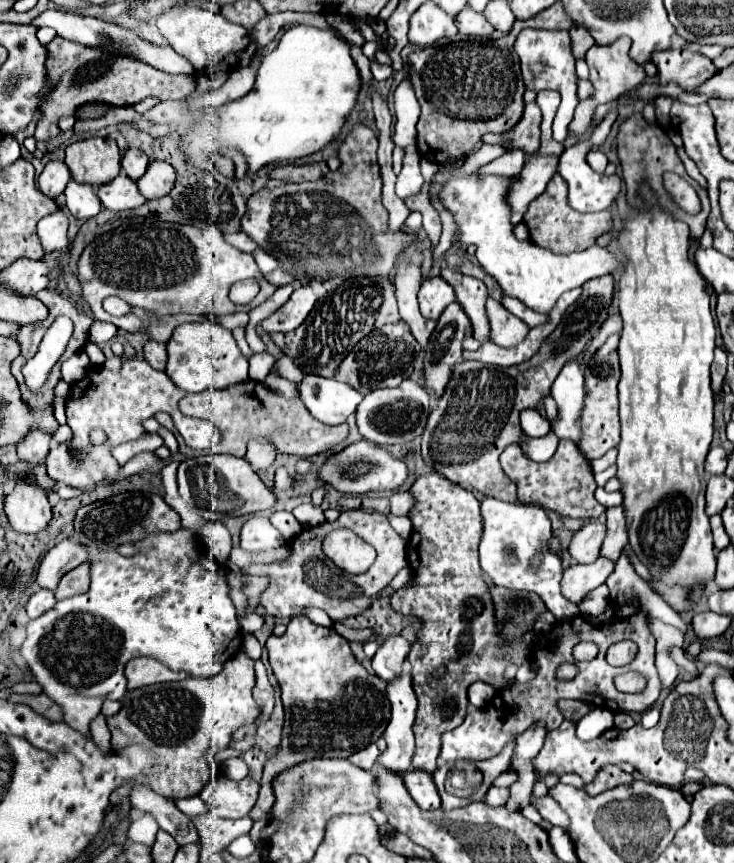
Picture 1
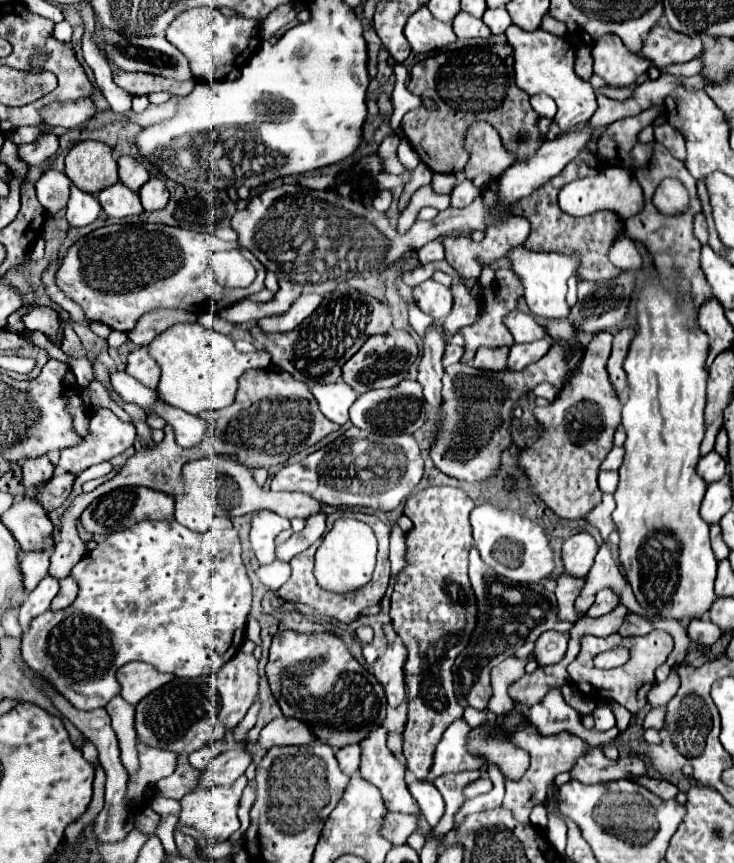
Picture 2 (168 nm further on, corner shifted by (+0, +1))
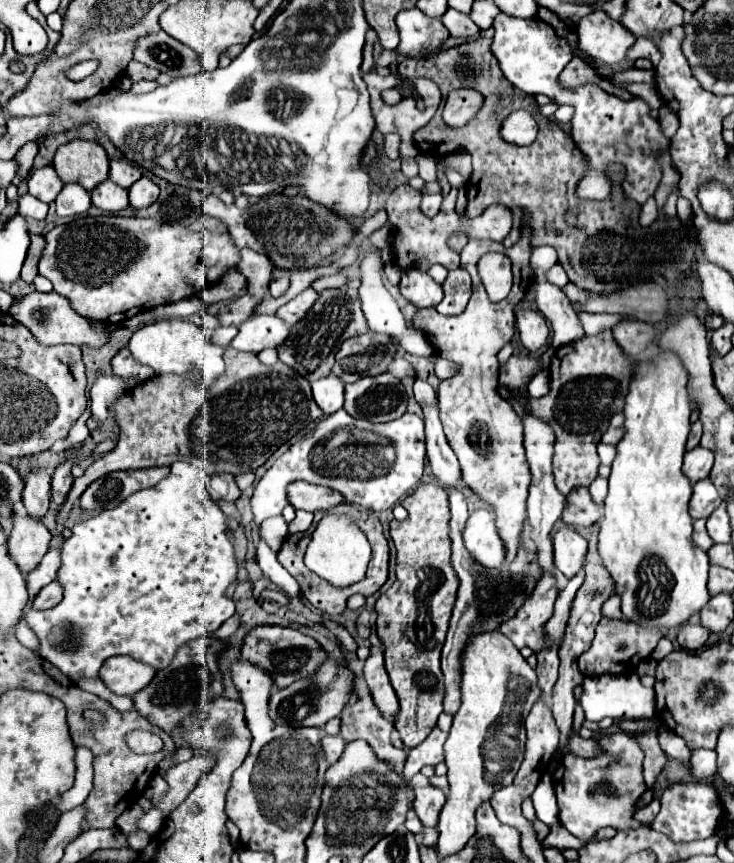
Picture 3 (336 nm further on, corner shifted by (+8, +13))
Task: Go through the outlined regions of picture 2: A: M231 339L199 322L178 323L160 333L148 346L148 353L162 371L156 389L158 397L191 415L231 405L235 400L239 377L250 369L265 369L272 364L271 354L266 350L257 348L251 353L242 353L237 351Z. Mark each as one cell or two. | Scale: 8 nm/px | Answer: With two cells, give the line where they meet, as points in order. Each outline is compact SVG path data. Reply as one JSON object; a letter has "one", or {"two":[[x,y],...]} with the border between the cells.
{"A":"one"}

